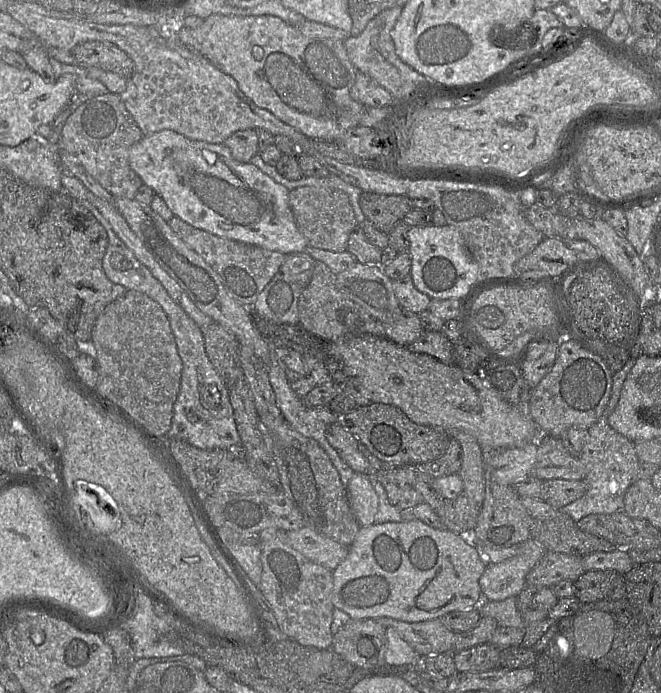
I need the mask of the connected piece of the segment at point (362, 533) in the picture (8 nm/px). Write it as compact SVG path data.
M420 520L360 527L346 558L333 570L332 603L353 620L391 618L404 622L442 619L450 612L478 608L484 600L479 580L487 561L469 536L432 528Z

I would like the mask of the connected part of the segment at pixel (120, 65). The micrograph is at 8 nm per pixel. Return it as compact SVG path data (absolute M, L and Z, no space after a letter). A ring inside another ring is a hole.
M88 41L78 44L71 52L83 68L99 68L128 80L134 72L134 63L129 55L110 42Z

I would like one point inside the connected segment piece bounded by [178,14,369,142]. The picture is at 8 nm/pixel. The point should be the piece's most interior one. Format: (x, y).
(305, 82)

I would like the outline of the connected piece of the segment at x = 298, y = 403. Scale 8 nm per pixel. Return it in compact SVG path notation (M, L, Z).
M271 348L271 362L266 366L270 385L274 391L276 397L276 405L281 411L285 421L291 426L292 429L300 433L301 435L314 439L320 447L329 456L332 464L337 469L341 482L345 489L349 484L350 479L355 475L355 472L341 459L339 451L334 449L328 442L325 436L325 430L328 425L339 422L340 416L332 412L328 407L322 408L308 408L303 402L303 398L300 398L290 387L285 372L280 368L277 363L277 358L274 354L275 348Z

